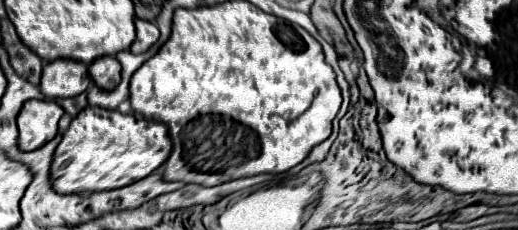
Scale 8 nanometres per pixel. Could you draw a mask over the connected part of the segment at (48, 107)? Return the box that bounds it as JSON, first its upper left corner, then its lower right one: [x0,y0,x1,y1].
[17,100,63,150]

